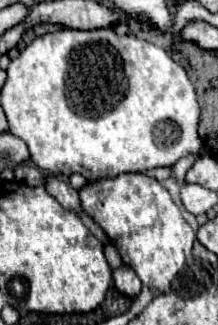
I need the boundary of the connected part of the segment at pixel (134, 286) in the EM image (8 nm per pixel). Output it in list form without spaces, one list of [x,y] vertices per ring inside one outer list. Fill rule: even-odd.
[[[122,266],[122,268],[114,270],[112,276],[114,276],[114,284],[116,284],[118,292],[122,292],[122,294],[126,294],[130,298],[134,298],[140,292],[142,282],[140,282],[140,278],[136,276],[136,272],[130,266]]]

